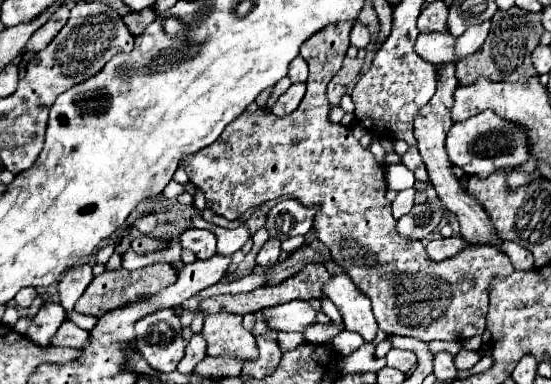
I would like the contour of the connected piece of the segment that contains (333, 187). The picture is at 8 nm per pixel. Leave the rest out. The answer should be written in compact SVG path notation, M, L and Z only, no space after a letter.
M353 22L331 24L301 46L301 56L309 64L309 80L307 94L295 112L287 114L285 118L279 118L265 108L243 112L241 116L237 116L237 120L233 120L233 124L229 124L229 128L225 128L217 144L211 144L209 148L205 148L205 152L183 156L179 166L187 172L189 180L205 194L209 210L227 220L237 220L251 206L281 196L295 196L301 204L313 208L317 212L317 240L321 240L331 250L333 262L349 274L357 288L371 298L377 324L385 334L399 334L425 342L467 340L479 336L485 330L489 284L493 278L507 278L513 272L511 260L501 250L489 246L469 246L445 262L433 262L427 258L425 248L419 240L397 234L397 220L391 214L391 202L385 198L385 166L373 158L371 150L359 144L349 126L333 124L329 120L331 106L327 100L327 84L341 68L341 62L349 48L351 28Z

